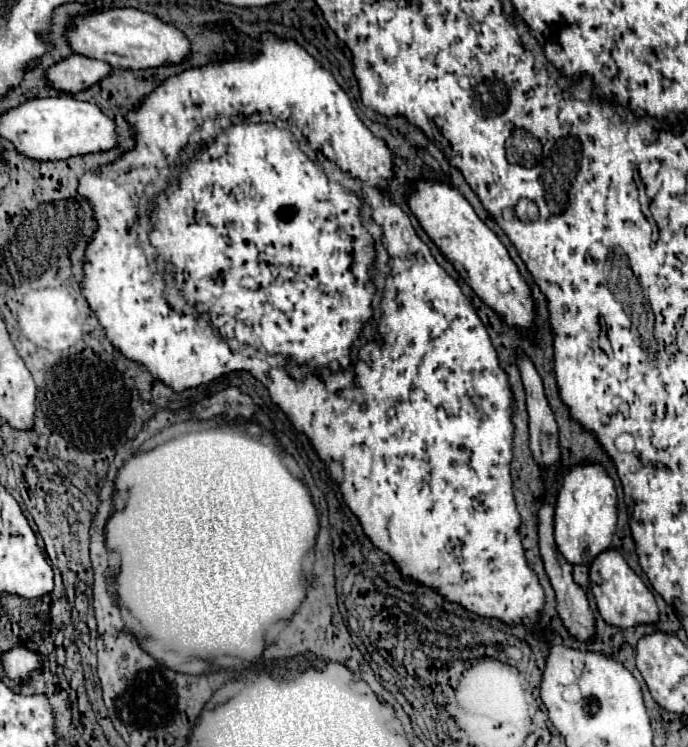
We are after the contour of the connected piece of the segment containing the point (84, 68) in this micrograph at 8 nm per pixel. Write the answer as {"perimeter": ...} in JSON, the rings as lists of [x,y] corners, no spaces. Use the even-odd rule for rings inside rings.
{"perimeter":[[[71,54],[69,58],[63,58],[61,62],[53,64],[45,72],[45,78],[51,88],[67,92],[67,94],[77,94],[93,86],[97,80],[105,78],[111,70],[113,68],[101,60]]]}

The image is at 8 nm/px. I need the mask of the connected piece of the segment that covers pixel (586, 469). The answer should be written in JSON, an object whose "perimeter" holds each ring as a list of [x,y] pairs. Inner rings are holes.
{"perimeter":[[[575,464],[565,474],[555,504],[555,542],[571,564],[589,564],[597,552],[611,546],[617,524],[617,490],[613,478],[599,464]]]}

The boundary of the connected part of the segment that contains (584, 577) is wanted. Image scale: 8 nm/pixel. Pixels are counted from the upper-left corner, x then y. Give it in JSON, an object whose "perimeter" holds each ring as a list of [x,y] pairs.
{"perimeter":[[[576,565],[573,568],[573,578],[577,584],[586,589],[590,585],[589,568],[586,565]]]}

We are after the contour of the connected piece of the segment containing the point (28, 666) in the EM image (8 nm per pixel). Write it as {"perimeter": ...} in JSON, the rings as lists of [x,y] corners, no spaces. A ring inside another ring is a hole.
{"perimeter":[[[19,646],[3,656],[5,674],[9,678],[13,678],[15,682],[23,682],[27,678],[27,674],[31,674],[41,664],[43,664],[43,658],[25,646]]]}

